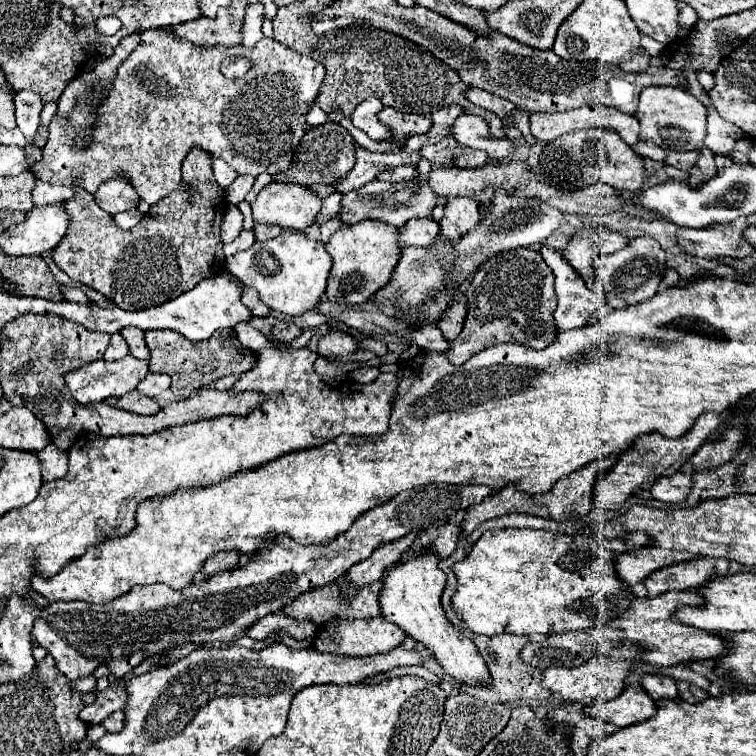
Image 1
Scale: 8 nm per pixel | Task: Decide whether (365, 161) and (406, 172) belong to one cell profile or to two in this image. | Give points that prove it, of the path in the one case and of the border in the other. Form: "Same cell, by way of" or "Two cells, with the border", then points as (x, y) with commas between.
Two cells, with the border (378, 178), (378, 175), (380, 175), (380, 173), (384, 173), (384, 171), (389, 171), (390, 169), (397, 169), (411, 164), (415, 165)

